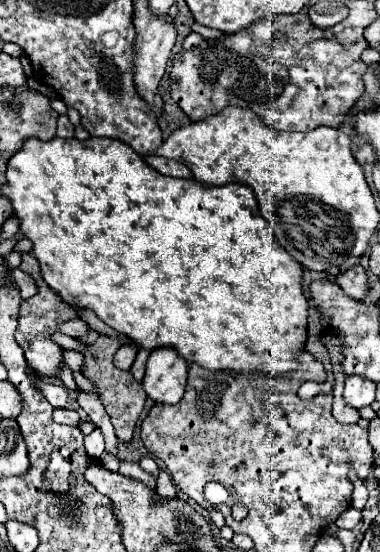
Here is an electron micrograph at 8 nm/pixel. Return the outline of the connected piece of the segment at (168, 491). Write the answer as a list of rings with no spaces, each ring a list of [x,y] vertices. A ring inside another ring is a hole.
[[[162,470],[160,472],[160,476],[158,476],[158,480],[156,480],[158,484],[156,484],[156,492],[158,492],[158,496],[160,498],[176,498],[176,486],[172,484],[172,480],[170,480],[170,476]]]

